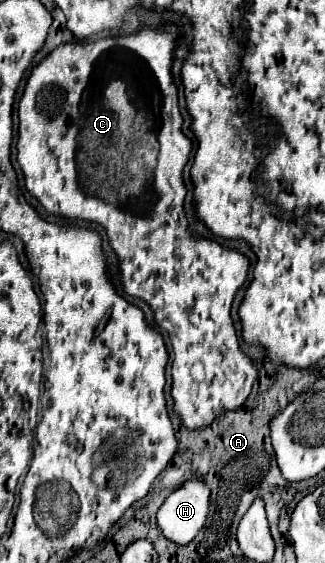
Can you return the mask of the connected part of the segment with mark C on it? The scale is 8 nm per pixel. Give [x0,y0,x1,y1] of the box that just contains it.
[18,27,258,429]

